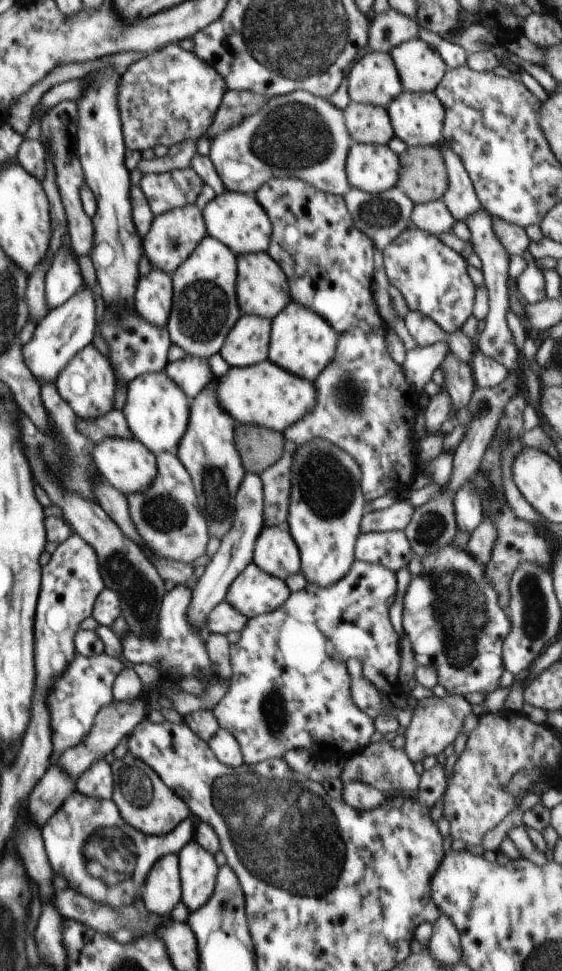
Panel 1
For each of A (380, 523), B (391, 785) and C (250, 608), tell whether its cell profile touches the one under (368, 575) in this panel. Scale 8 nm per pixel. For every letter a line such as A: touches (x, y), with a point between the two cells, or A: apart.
A: apart
B: touches (358, 751)
C: touches (273, 609)

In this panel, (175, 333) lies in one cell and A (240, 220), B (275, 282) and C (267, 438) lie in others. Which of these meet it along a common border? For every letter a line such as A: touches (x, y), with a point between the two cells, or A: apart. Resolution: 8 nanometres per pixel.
A: touches (222, 242)
B: touches (235, 286)
C: apart

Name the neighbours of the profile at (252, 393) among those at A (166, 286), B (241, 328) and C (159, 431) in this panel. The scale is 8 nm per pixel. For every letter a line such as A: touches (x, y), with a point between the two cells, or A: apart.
A: apart
B: touches (248, 365)
C: apart

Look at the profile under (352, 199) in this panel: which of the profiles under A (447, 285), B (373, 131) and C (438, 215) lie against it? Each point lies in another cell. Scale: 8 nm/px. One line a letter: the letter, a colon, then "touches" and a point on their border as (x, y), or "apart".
A: touches (396, 236)
B: apart
C: touches (410, 214)

